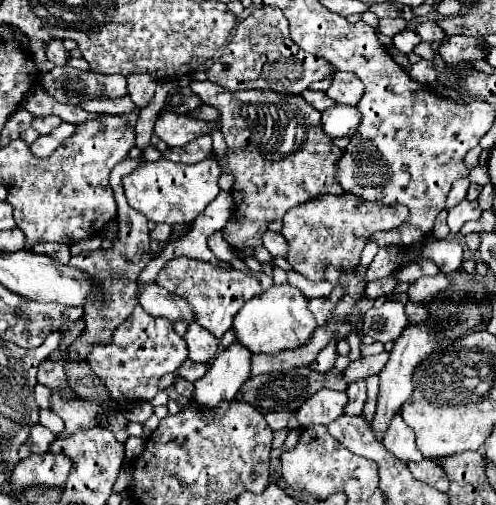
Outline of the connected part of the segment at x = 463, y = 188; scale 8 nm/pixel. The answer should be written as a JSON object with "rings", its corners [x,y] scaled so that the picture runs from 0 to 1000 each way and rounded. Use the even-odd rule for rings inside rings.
{"rings":[[[923,354],[923,358],[915,358],[915,366],[911,366],[911,374],[907,374],[907,382],[903,382],[903,398],[899,398],[899,414],[907,414],[907,410],[915,410],[915,406],[923,406],[935,390],[940,390],[940,378],[944,378],[944,366],[948,366],[948,358],[944,354]]]}

